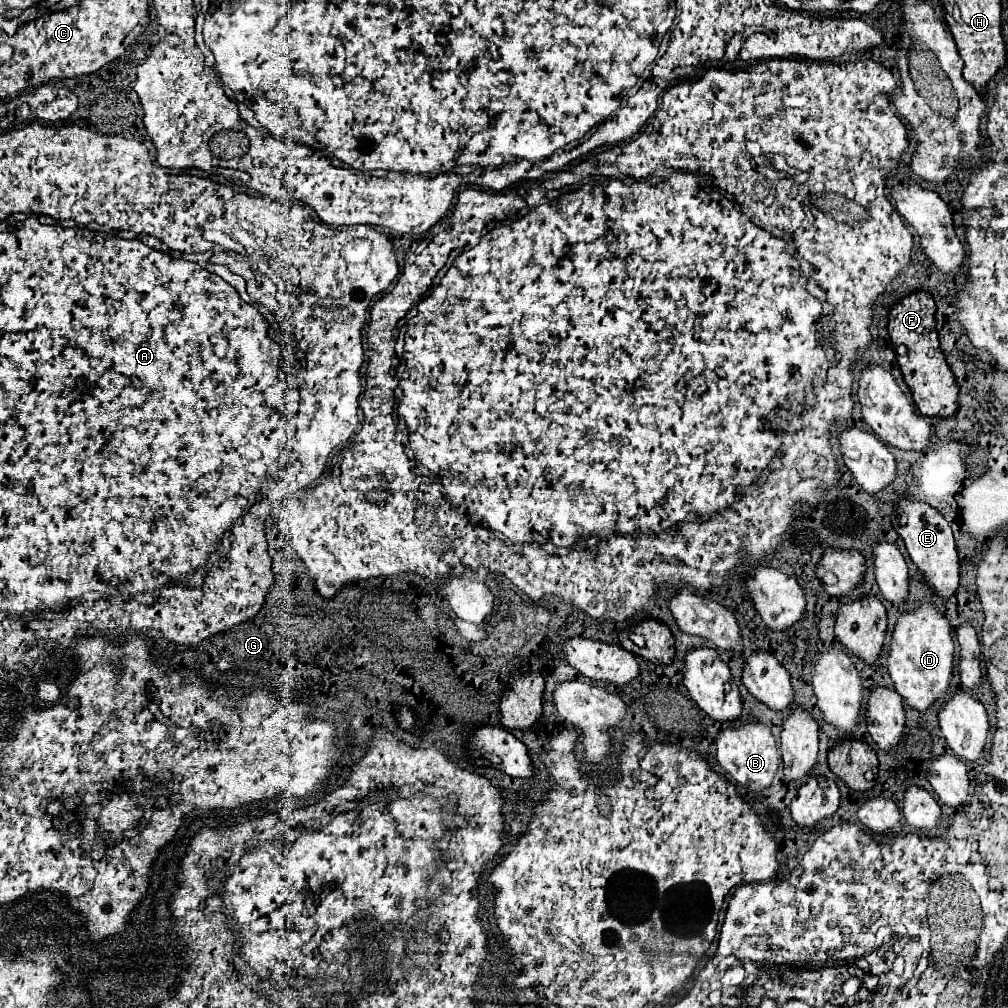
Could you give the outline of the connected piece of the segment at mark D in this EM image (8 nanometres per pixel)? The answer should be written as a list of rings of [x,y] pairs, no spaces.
[[[928,600],[916,604],[898,618],[888,652],[888,670],[894,690],[908,706],[926,714],[934,702],[948,696],[954,674],[954,650],[950,622]]]

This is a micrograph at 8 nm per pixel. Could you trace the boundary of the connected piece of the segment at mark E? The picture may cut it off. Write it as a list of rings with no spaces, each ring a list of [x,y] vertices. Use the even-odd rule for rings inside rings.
[[[910,498],[898,502],[898,512],[906,516],[906,522],[896,524],[896,530],[902,536],[902,540],[906,544],[906,550],[910,554],[912,562],[922,572],[926,584],[930,586],[930,590],[936,596],[940,596],[944,600],[954,598],[956,592],[958,592],[958,586],[960,586],[960,560],[958,560],[958,550],[956,550],[956,544],[954,544],[950,524],[932,506],[928,506],[924,502],[910,500]]]

